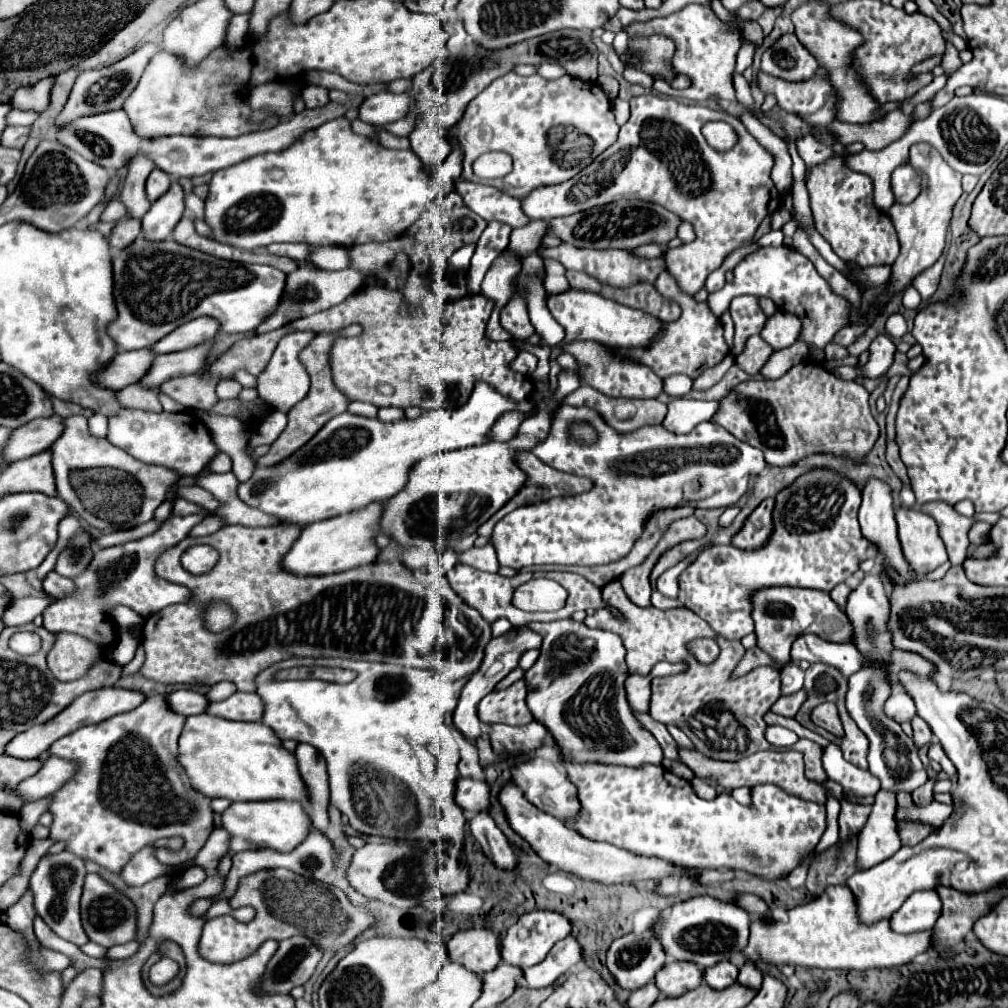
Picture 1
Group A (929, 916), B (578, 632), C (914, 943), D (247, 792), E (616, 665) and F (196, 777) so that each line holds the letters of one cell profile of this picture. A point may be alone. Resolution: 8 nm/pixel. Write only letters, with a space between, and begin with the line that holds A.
A
B E
C
D F

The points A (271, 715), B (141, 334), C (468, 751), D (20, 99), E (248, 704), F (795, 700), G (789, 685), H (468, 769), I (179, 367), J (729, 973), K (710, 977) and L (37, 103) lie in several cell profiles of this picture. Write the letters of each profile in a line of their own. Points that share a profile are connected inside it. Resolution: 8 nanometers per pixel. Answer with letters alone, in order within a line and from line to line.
A
B
C H
D L
E
F
G
I
J K

